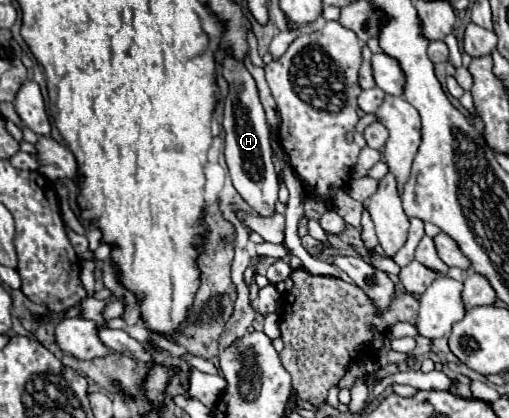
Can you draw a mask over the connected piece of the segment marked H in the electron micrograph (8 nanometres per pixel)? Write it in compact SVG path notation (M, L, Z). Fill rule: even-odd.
M232 53L226 55L222 61L222 77L228 83L228 95L224 97L224 121L222 121L224 143L226 143L224 147L226 165L230 169L232 183L236 191L242 195L242 199L258 215L268 217L274 213L274 203L278 199L278 175L272 161L270 129L258 97L258 89L250 71Z

